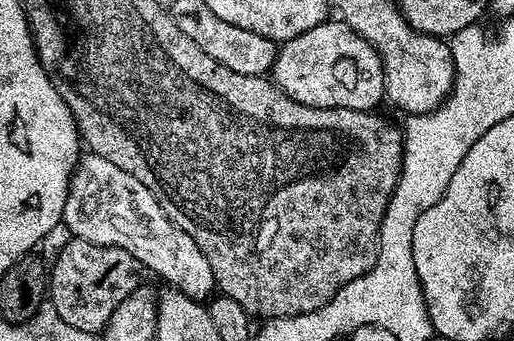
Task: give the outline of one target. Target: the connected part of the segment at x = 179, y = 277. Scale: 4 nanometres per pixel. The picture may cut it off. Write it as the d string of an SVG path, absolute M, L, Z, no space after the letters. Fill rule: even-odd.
M88 151L79 157L75 174L71 177L71 189L67 195L62 221L68 224L76 240L129 250L129 254L133 254L133 258L137 258L137 262L146 271L148 268L149 271L156 272L161 279L171 283L168 285L174 291L183 292L190 300L206 301L216 289L215 275L209 260L205 258L205 254L201 253L197 242L193 242L193 238L189 238L189 234L185 234L185 230L177 227L165 214L165 210L161 210L149 186L137 182L133 174L125 174L121 166L113 166L109 158L98 156L96 152Z

